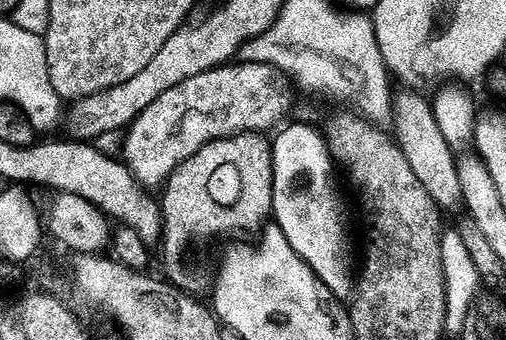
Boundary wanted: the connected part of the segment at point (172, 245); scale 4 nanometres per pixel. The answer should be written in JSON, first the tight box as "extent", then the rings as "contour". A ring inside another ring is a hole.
{"extent":[160,132,273,294],"contour":[[[241,132],[240,135],[225,136],[222,139],[214,139],[210,143],[206,143],[192,154],[184,162],[180,162],[180,166],[174,168],[174,172],[166,179],[166,183],[161,185],[160,205],[162,210],[162,235],[160,239],[160,247],[162,246],[162,268],[165,279],[173,284],[175,288],[181,288],[183,292],[198,294],[202,287],[207,287],[208,276],[202,272],[194,272],[194,252],[190,247],[193,244],[202,244],[205,240],[214,240],[217,236],[234,236],[237,232],[254,232],[257,233],[271,219],[271,204],[273,202],[273,164],[272,164],[272,148],[271,141],[261,133],[257,132]]]}

